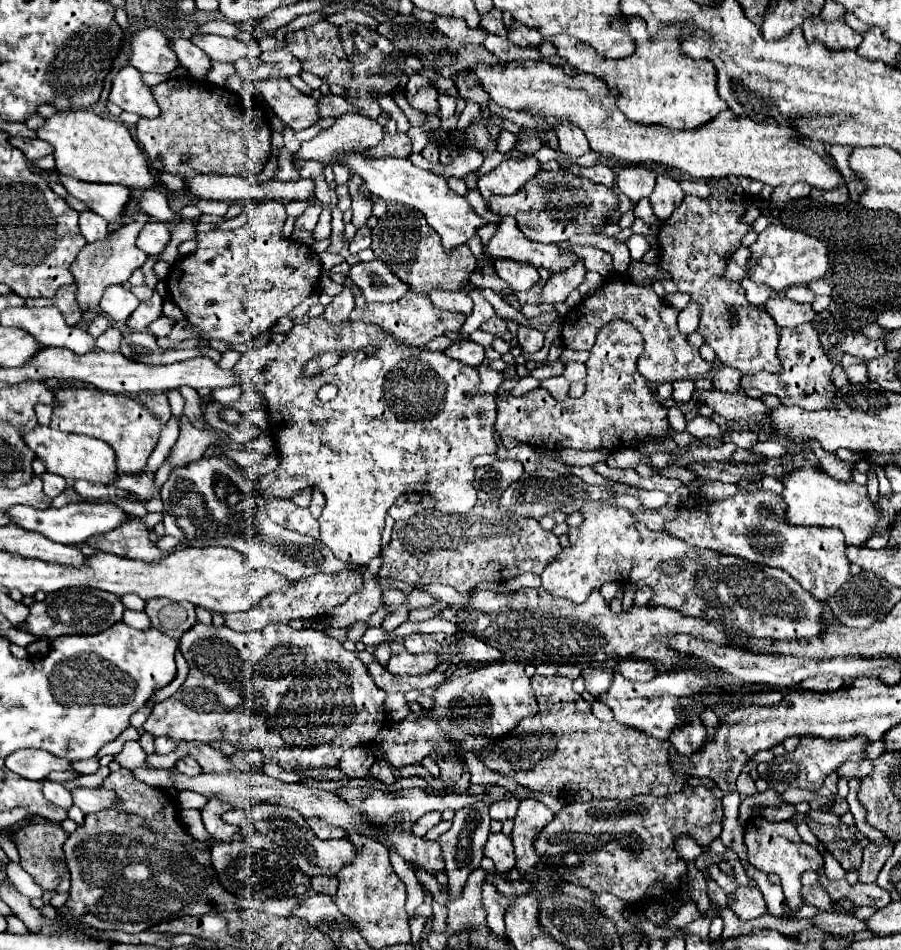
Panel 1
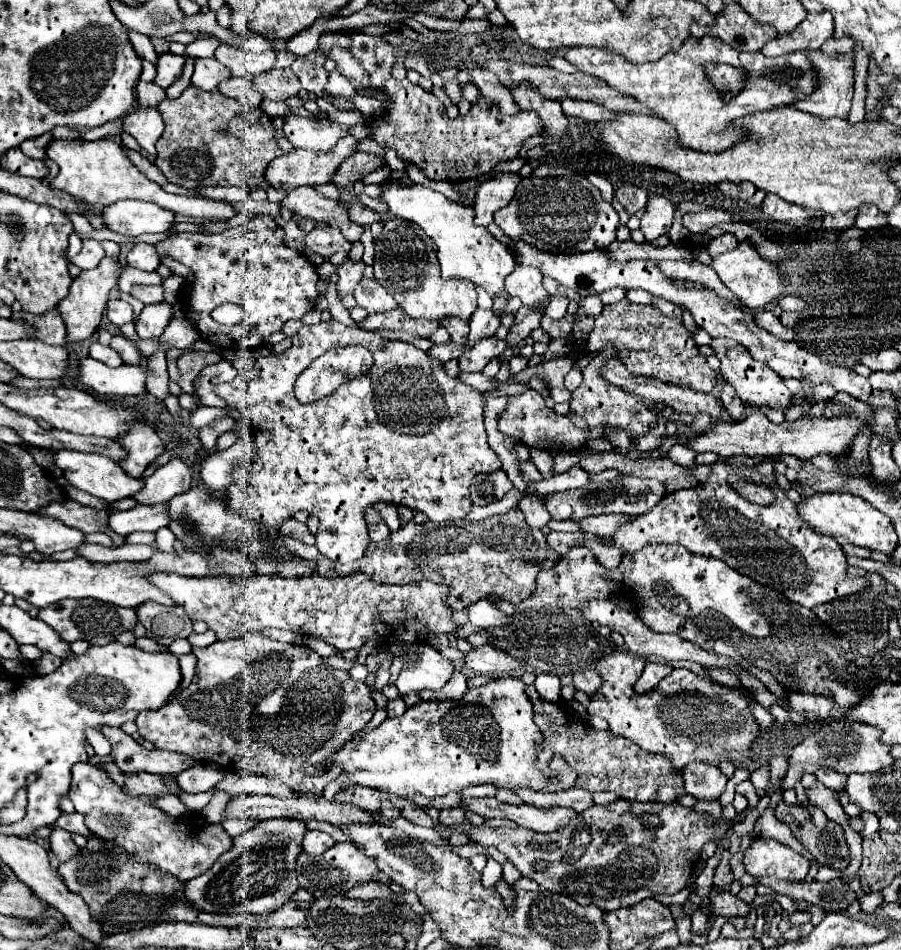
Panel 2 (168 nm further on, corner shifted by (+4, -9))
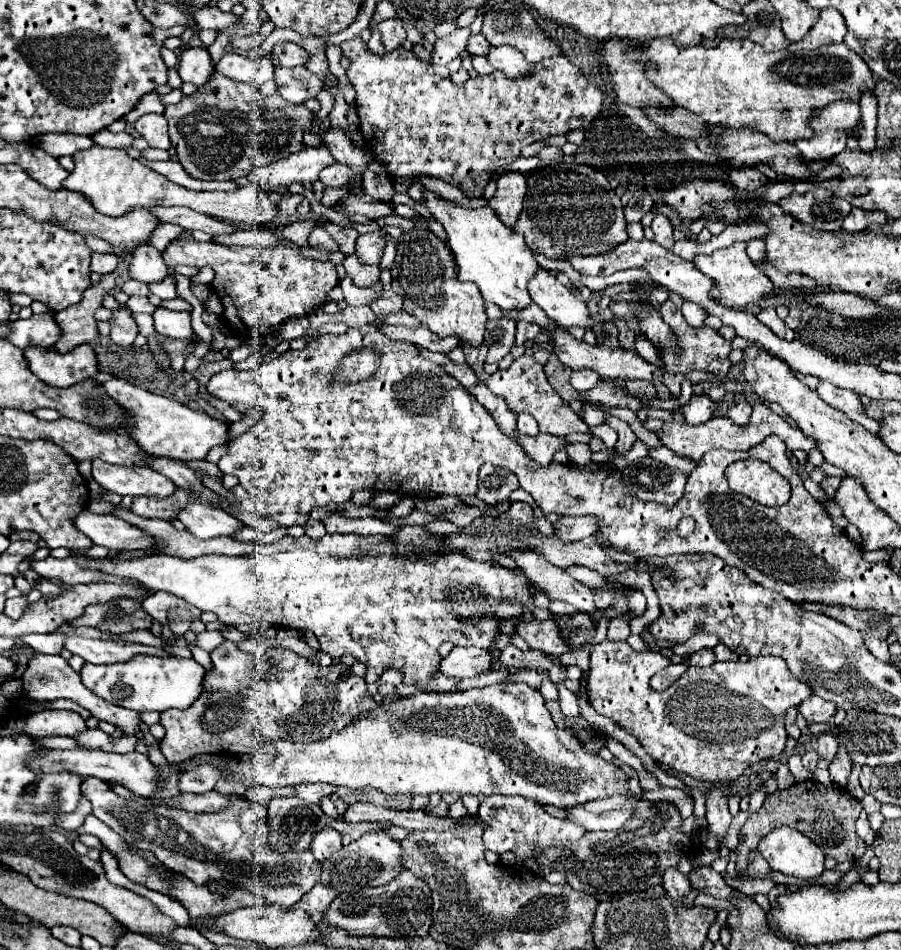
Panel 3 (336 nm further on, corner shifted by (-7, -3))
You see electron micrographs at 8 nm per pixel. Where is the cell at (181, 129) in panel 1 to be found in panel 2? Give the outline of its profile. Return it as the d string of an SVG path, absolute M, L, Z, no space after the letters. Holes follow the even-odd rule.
M187 87L177 99L165 97L157 109L165 121L165 131L157 139L157 159L153 165L169 183L187 189L213 185L267 189L265 169L283 153L267 113L241 105L237 99L221 95L217 89L201 91L195 87Z

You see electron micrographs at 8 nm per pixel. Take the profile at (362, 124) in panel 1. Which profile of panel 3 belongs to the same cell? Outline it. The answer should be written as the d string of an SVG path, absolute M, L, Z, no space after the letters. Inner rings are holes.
M304 147L288 159L280 159L266 167L254 167L248 173L248 179L256 187L262 187L262 191L270 193L292 183L314 183L318 173L332 163L334 157L326 147Z

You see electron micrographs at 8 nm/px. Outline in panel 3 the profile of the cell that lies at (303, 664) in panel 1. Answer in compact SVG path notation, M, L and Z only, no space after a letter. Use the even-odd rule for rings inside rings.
M224 641L210 653L210 657L212 657L214 669L206 673L206 687L200 699L194 701L194 705L184 711L168 709L160 715L160 723L166 729L166 737L160 741L160 749L164 757L172 763L184 761L200 753L242 755L258 747L264 747L274 739L294 739L294 741L326 739L330 731L338 731L346 727L346 723L350 723L354 717L364 715L366 711L378 707L378 703L368 693L362 677L360 677L360 683L338 683L338 681L344 681L342 679L342 673L346 673L344 667L312 665L306 657L300 657L288 649L270 647L266 655L258 661L252 655L240 651L236 643Z

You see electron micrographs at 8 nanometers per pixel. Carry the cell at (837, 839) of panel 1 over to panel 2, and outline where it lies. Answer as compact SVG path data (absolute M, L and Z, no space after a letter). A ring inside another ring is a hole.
M783 801L775 807L775 817L791 827L793 835L821 865L827 865L835 871L845 871L849 865L849 847L841 825L829 821L825 829L817 829L805 807L789 807Z

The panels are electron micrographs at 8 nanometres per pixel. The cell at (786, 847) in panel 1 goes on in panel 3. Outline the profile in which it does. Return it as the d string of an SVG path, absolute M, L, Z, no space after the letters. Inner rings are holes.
M778 827L764 835L758 845L770 869L790 877L814 879L824 871L824 853L806 835L790 827Z

